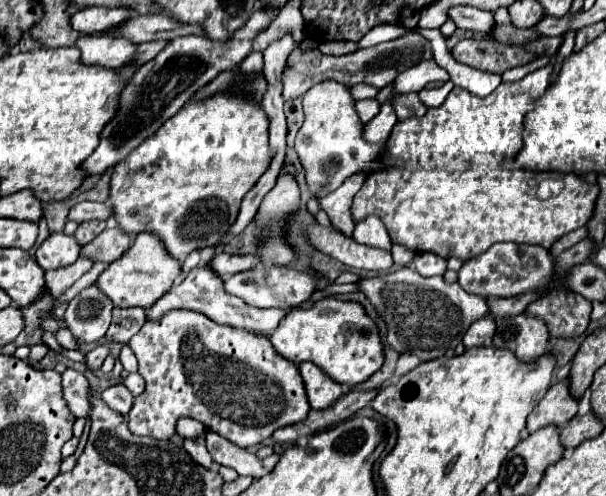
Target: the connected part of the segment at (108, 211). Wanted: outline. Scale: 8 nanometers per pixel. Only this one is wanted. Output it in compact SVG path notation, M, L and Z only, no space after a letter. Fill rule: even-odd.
M84 201L84 203L78 203L78 205L70 211L68 219L78 221L78 223L84 223L84 221L90 221L90 219L104 219L104 221L108 221L108 219L112 219L112 215L114 215L112 205Z

